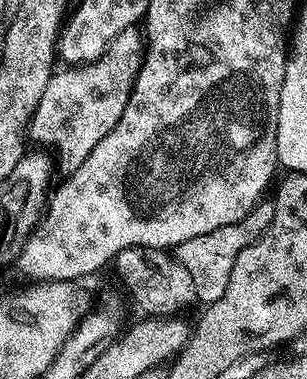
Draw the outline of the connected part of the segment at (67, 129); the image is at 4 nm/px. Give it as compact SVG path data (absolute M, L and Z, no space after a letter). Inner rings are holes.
M131 26L113 39L96 62L77 68L69 67L63 72L60 70L48 79L48 85L32 115L27 135L32 142L34 140L55 151L62 174L73 174L118 124L141 68L142 54L142 36L136 26Z

